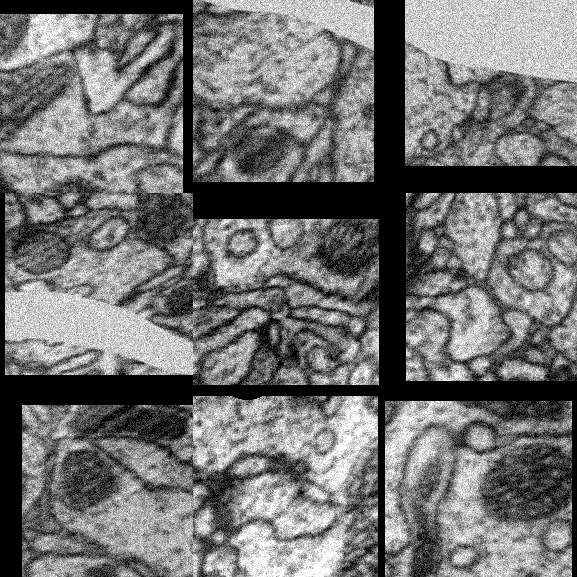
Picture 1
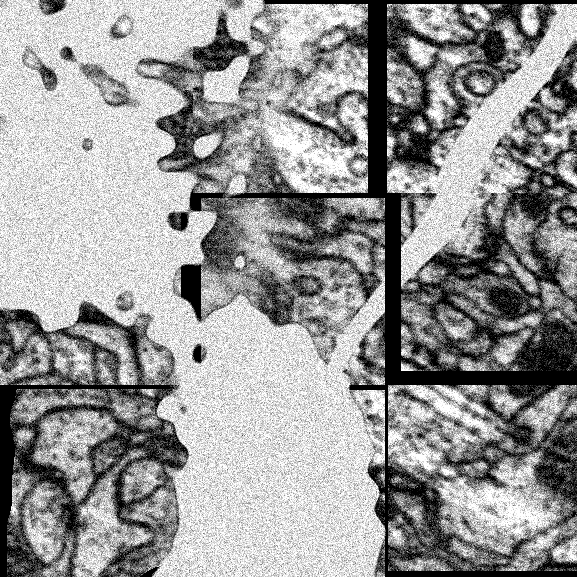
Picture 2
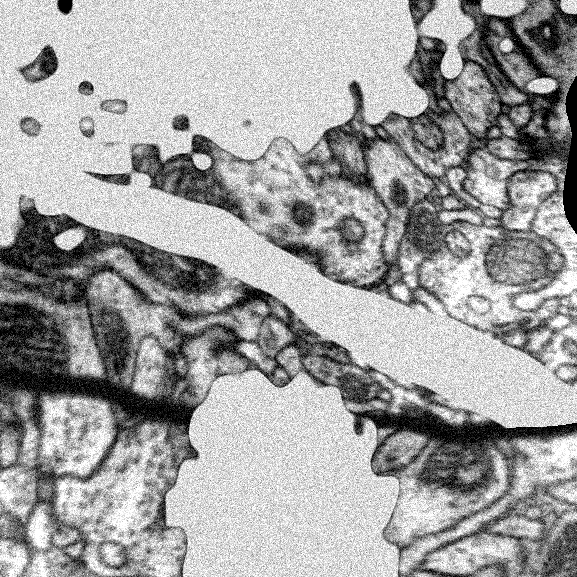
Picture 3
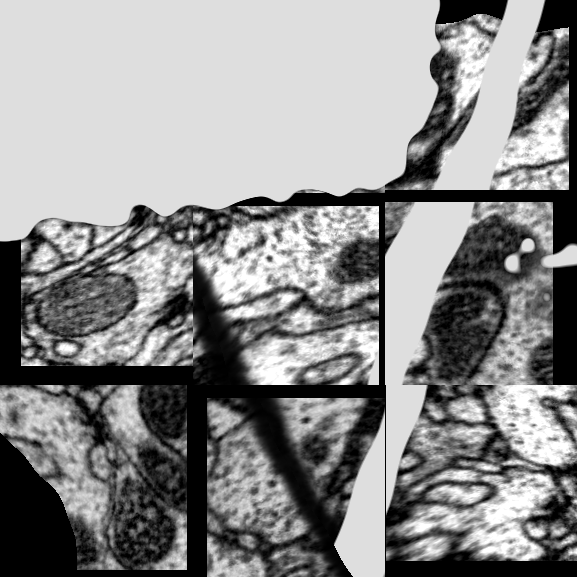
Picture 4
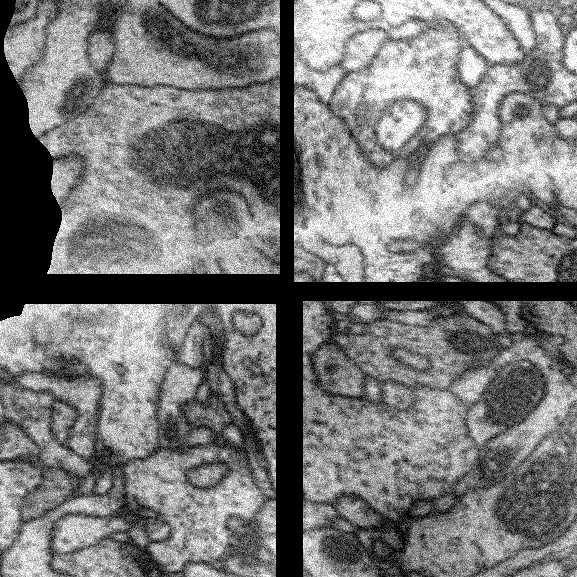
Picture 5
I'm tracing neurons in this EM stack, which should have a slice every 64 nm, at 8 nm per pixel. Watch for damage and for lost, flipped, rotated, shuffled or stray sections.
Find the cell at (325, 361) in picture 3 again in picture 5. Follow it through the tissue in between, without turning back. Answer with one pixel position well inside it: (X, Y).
(459, 339)

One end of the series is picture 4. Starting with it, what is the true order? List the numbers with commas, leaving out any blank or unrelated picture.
4, 5, 2, 3, 1

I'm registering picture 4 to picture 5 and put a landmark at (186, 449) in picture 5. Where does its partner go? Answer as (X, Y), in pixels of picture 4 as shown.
(484, 467)

